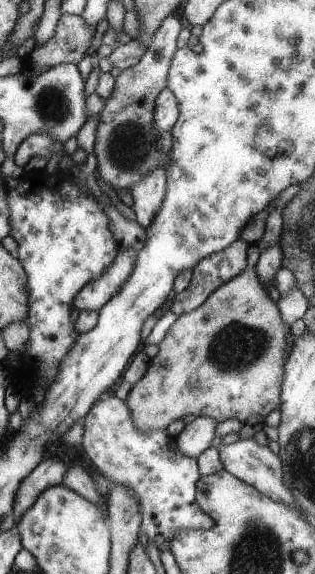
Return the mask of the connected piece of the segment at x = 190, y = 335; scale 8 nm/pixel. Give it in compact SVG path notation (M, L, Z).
M247 265L238 275L219 285L196 309L179 315L174 323L168 327L162 341L158 344L157 354L149 360L146 372L131 387L123 401L130 410L134 427L148 434L156 430L164 430L169 423L181 419L184 415L206 416L213 419L216 424L230 418L238 420L241 424L253 416L262 420L265 419L270 411L278 409L280 403L279 393L283 378L283 365L287 356L286 336L291 333L289 327L282 321L277 304L268 297L263 285L259 282L254 267Z

